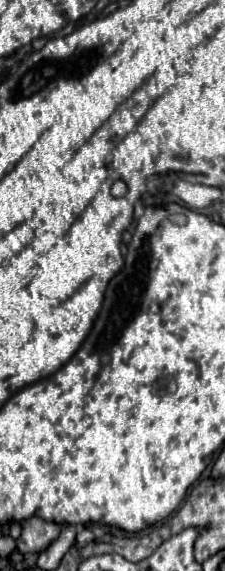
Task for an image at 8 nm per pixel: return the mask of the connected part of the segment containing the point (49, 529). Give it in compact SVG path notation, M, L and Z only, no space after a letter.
M32 517L22 523L22 537L18 541L18 549L24 555L26 553L40 553L52 541L58 539L58 533L60 533L60 525L48 523L40 517Z

